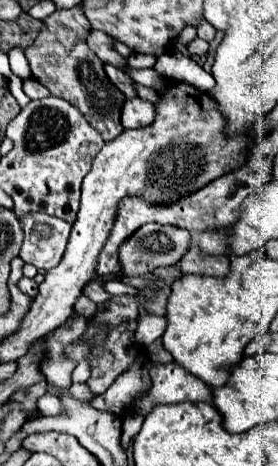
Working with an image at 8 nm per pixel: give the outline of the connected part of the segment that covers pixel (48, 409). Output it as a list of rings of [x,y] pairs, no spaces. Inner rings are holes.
[[[43,395],[43,397],[37,401],[37,407],[39,407],[41,415],[55,416],[61,413],[61,399],[59,399],[59,397],[53,397],[53,395]]]

